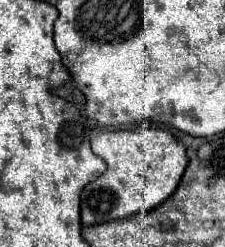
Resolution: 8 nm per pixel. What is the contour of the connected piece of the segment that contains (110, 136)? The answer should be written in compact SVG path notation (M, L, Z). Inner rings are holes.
M165 129L103 131L91 139L91 149L105 159L107 171L81 193L83 225L121 219L163 203L177 189L189 161L183 143Z

